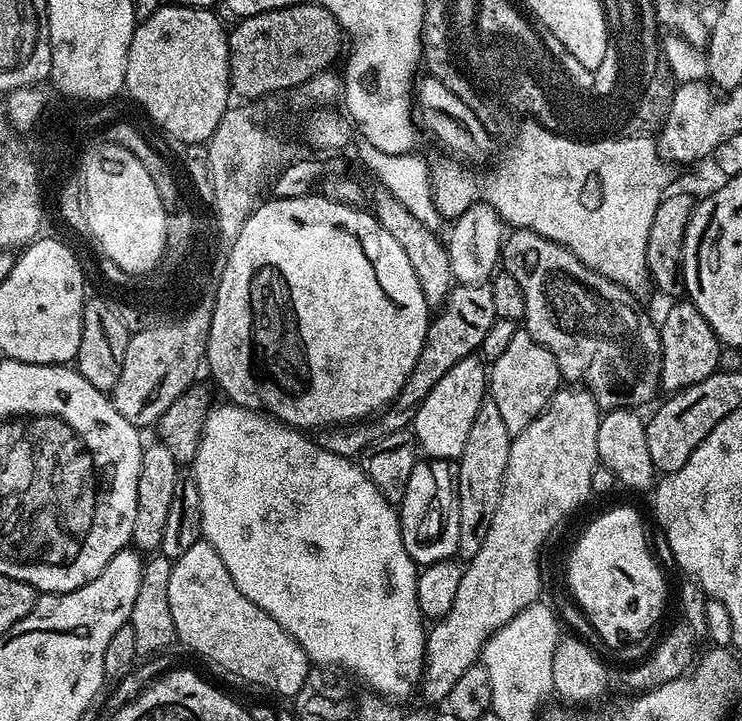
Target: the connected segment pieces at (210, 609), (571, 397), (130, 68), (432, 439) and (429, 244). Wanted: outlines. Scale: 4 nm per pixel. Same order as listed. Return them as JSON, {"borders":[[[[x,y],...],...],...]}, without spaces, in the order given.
{"borders":[[[[207,542],[190,546],[190,550],[186,550],[186,554],[182,554],[174,561],[170,574],[170,614],[174,614],[174,626],[181,645],[184,643],[190,651],[205,656],[210,663],[225,668],[230,675],[237,676],[240,680],[245,680],[248,684],[257,684],[260,688],[269,688],[270,691],[277,692],[280,696],[288,696],[288,698],[295,697],[300,687],[306,682],[310,671],[310,661],[302,650],[302,646],[290,634],[286,634],[286,630],[282,630],[282,626],[278,626],[278,622],[274,622],[274,618],[270,614],[266,614],[266,610],[254,606],[254,602],[250,602],[250,598],[246,598],[246,594],[242,594],[242,590],[238,590],[238,586],[234,586],[234,578],[230,578],[226,566],[222,566],[222,558],[218,558],[216,551]]],[[[561,386],[556,389],[556,393],[552,395],[552,400],[544,407],[544,411],[540,413],[539,418],[534,422],[530,422],[530,426],[526,426],[526,430],[515,433],[512,445],[510,446],[510,458],[508,465],[504,471],[504,485],[502,486],[502,494],[498,502],[498,510],[494,510],[494,522],[490,522],[490,530],[486,533],[486,542],[482,542],[482,550],[478,550],[478,554],[474,554],[472,560],[467,561],[464,573],[462,574],[462,582],[458,582],[458,595],[454,598],[454,606],[450,606],[450,610],[441,620],[435,621],[431,625],[430,631],[426,636],[426,647],[424,649],[424,675],[422,677],[422,693],[428,700],[447,701],[450,690],[458,682],[458,678],[462,678],[462,674],[466,674],[466,670],[470,670],[470,666],[477,663],[481,659],[484,644],[492,636],[493,632],[501,628],[526,606],[537,603],[541,599],[540,596],[540,551],[544,548],[544,543],[548,540],[548,535],[571,514],[575,508],[580,508],[587,502],[588,496],[593,495],[591,475],[598,465],[600,455],[598,454],[598,426],[600,425],[600,417],[602,409],[596,405],[596,400],[588,393],[588,389],[583,386]]],[[[182,2],[176,4],[165,3],[154,14],[150,14],[150,18],[139,21],[132,35],[130,42],[130,50],[126,58],[126,78],[124,79],[124,88],[129,92],[138,103],[144,107],[144,112],[161,128],[164,132],[169,132],[173,136],[173,141],[181,144],[203,145],[212,139],[214,130],[218,130],[218,122],[222,122],[225,112],[230,107],[230,62],[228,61],[228,32],[224,24],[215,16],[212,8],[187,8]]],[[[473,354],[462,358],[458,366],[450,366],[442,378],[434,385],[434,390],[426,394],[426,398],[418,406],[416,416],[410,425],[414,433],[415,443],[425,457],[433,460],[459,461],[462,450],[466,446],[466,438],[470,434],[470,426],[474,426],[474,418],[482,402],[489,395],[488,378],[490,372],[485,361]]],[[[376,186],[372,196],[376,199],[376,208],[374,207],[376,220],[388,231],[390,238],[394,238],[394,242],[398,242],[398,246],[406,250],[406,258],[410,258],[410,266],[414,266],[414,274],[418,274],[418,286],[422,286],[422,294],[429,309],[439,309],[444,303],[444,297],[450,295],[454,287],[445,241],[441,237],[439,240],[433,229],[418,222],[418,218],[414,218],[414,214],[410,214],[410,210],[406,210],[406,206],[402,206],[402,202],[398,202],[394,194],[390,194],[390,190]]]]}

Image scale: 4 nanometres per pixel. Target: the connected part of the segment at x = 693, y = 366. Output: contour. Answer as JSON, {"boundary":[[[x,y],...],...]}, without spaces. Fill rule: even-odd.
{"boundary":[[[690,302],[676,304],[664,316],[664,324],[659,325],[662,342],[662,370],[660,371],[660,388],[665,393],[681,392],[684,388],[710,378],[720,368],[722,345],[714,334],[710,322]]]}

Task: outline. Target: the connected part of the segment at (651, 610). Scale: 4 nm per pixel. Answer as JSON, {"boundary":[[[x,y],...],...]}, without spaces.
{"boundary":[[[612,508],[585,526],[584,533],[568,552],[568,588],[585,618],[592,623],[593,630],[611,646],[643,640],[649,635],[648,631],[664,612],[664,576],[648,549],[644,524],[634,509]]]}

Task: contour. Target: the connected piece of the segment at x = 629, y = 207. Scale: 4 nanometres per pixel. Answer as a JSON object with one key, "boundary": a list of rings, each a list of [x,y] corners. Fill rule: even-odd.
{"boundary":[[[526,132],[515,134],[513,140],[513,144],[508,148],[508,153],[504,156],[504,161],[500,164],[502,170],[484,184],[483,203],[491,206],[500,215],[505,225],[511,226],[513,229],[531,228],[532,231],[542,234],[548,240],[566,246],[585,266],[594,269],[598,275],[612,280],[615,284],[619,284],[621,288],[633,294],[639,293],[639,288],[644,283],[647,285],[650,280],[648,263],[646,262],[646,242],[650,238],[650,222],[654,222],[654,214],[666,195],[664,187],[672,180],[673,165],[666,162],[664,157],[660,155],[657,141],[651,136],[646,136],[639,138],[637,142],[598,144],[591,148],[590,146],[564,144],[556,141],[555,138],[542,138],[542,136],[534,136],[534,134],[526,134]]]}

